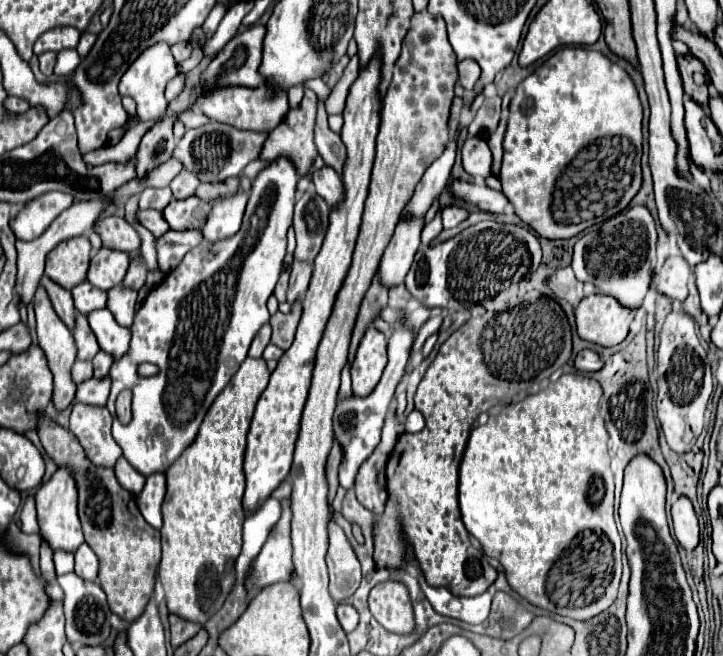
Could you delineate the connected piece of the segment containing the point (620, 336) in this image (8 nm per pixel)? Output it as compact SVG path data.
M589 295L575 307L579 337L601 347L615 347L625 341L635 313L637 309L625 309L615 297Z

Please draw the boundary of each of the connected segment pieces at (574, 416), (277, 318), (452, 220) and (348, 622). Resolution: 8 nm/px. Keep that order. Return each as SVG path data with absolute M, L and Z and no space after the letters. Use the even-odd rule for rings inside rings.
M561 375L555 383L549 383L547 389L505 407L497 417L489 417L485 425L475 427L459 467L461 519L467 531L481 543L485 555L495 557L503 565L509 585L523 599L535 607L561 615L565 609L561 609L561 605L553 605L553 601L559 603L569 599L567 593L577 593L577 587L589 587L589 581L591 585L597 585L593 591L603 589L605 585L605 597L597 597L597 601L589 601L589 605L573 605L573 609L569 609L569 617L579 621L591 619L611 607L621 579L621 537L613 517L615 481L609 467L607 429L603 425L603 417L599 415L601 393L601 385L591 377ZM583 531L601 531L613 545L609 545L601 533ZM545 581L553 601L547 595Z
M299 301L293 303L293 311L289 315L283 315L279 311L275 315L271 315L271 319L269 319L269 323L273 327L271 343L275 343L281 349L289 349L295 329L297 329L297 323L299 323L299 317L301 317L301 303Z
M447 207L443 213L441 213L441 219L443 219L443 229L453 229L457 227L461 221L465 221L469 215L465 213L463 207Z
M339 603L337 605L337 619L339 619L345 633L351 633L359 623L357 609L353 605L349 605L349 603Z

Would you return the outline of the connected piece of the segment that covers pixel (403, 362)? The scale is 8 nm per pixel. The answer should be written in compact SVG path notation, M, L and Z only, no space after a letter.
M395 327L393 329L393 335L389 337L389 345L387 345L389 363L387 363L387 367L383 371L381 381L373 389L373 393L369 397L363 397L363 399L361 397L345 399L335 409L333 431L335 431L335 439L343 447L343 461L341 461L341 467L339 467L339 483L341 483L343 489L351 489L353 487L359 465L377 449L377 445L381 441L381 431L387 411L389 410L389 403L393 399L393 393L395 393L397 383L401 381L401 377L405 373L405 367L407 367L407 361L409 361L411 343L413 343L413 335L407 329L403 329L403 327Z

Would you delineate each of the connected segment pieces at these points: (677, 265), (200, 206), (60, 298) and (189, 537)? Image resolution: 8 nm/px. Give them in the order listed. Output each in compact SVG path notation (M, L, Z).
M671 255L651 277L651 291L683 301L687 297L689 265L681 255Z
M191 195L181 201L171 201L163 213L165 213L167 223L175 231L201 229L211 213L211 207L213 205L209 201L199 199L197 195Z
M43 277L41 285L47 289L47 293L49 293L49 297L51 297L51 303L53 303L59 319L73 331L73 321L75 321L77 309L75 309L75 305L73 305L71 291L63 289L63 287L57 285L55 281L49 281L49 277Z
M247 357L231 383L219 393L207 417L199 429L197 439L185 453L169 467L167 495L163 501L163 527L161 527L161 563L157 569L155 593L165 593L169 613L181 619L205 625L225 603L235 587L235 561L241 555L241 529L245 521L245 509L241 509L241 497L245 491L245 477L241 477L241 461L245 459L249 421L255 413L255 403L269 383L269 371L263 359Z

